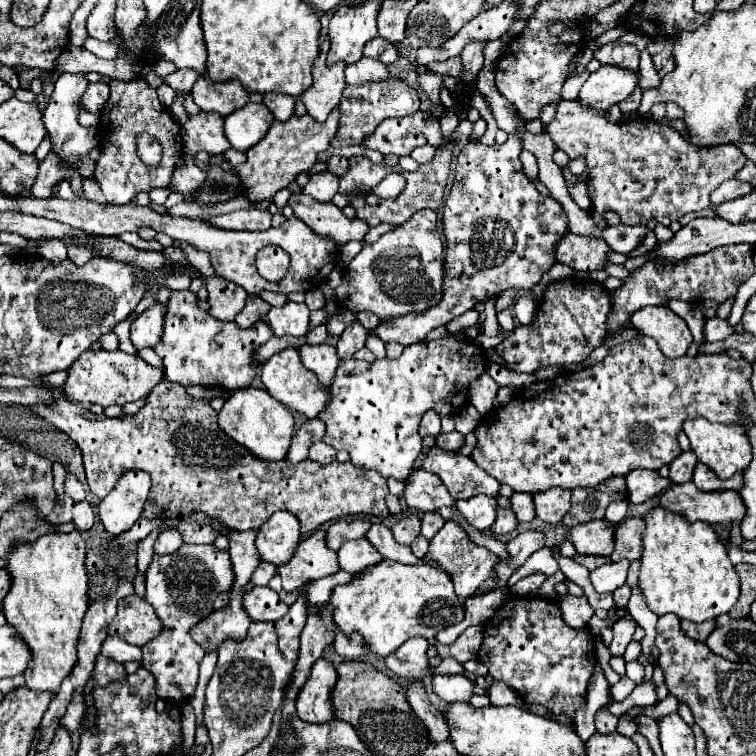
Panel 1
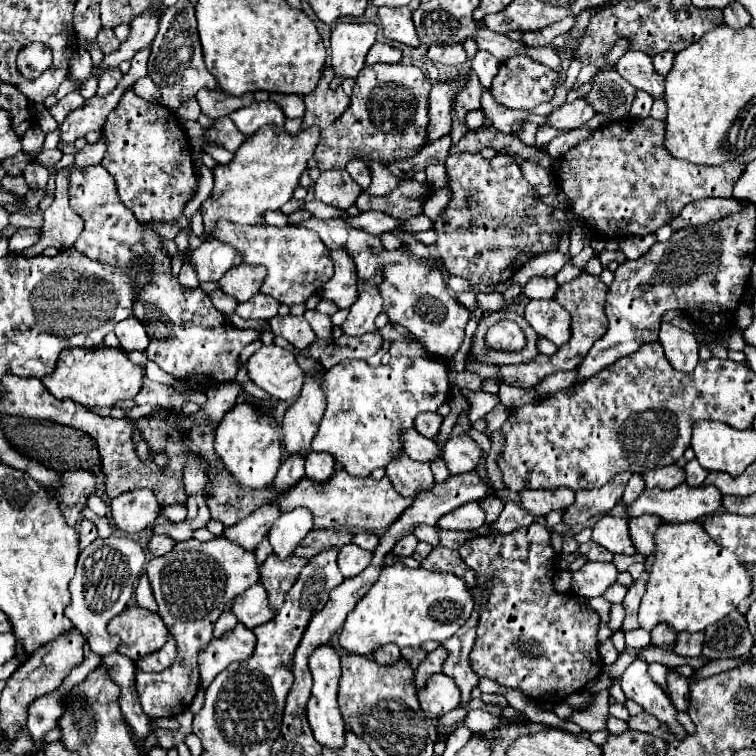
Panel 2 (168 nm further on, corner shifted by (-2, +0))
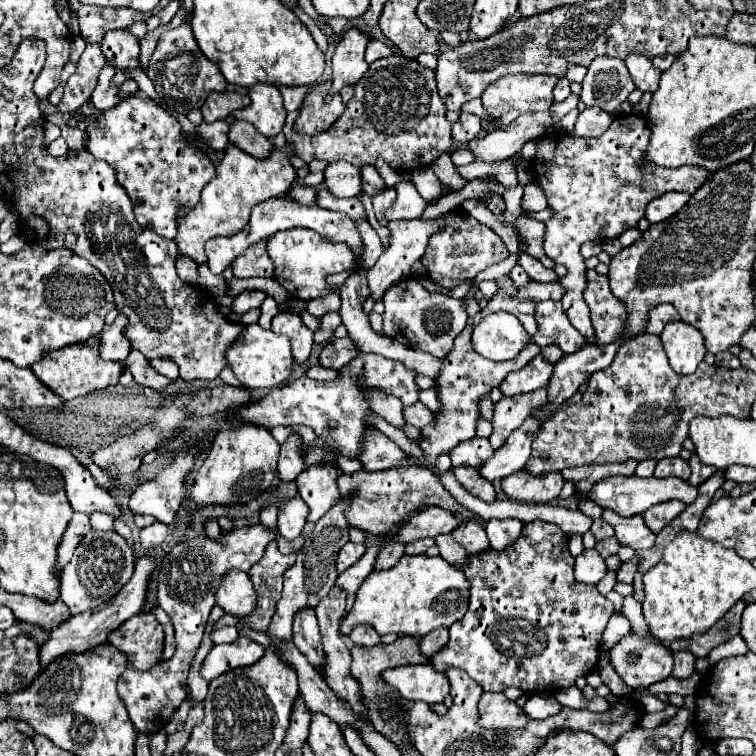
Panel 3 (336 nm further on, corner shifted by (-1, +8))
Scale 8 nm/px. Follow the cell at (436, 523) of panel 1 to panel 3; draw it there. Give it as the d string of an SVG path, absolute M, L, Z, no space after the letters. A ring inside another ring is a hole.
M467 522L467 526L457 526L453 532L451 532L453 540L459 542L469 554L477 554L477 552L483 552L489 548L489 542L487 542L487 534L483 532L483 526L479 526L479 522Z

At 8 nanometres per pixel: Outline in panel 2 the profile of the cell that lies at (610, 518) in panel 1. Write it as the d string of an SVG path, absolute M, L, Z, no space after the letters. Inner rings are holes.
M632 474L632 478L626 484L624 496L622 496L622 504L634 502L634 498L638 498L642 490L644 490L644 478L642 478L642 474Z

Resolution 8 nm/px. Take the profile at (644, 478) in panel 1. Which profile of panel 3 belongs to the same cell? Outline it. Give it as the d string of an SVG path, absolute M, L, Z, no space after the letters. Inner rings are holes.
M681 456L677 458L663 458L657 462L655 466L655 478L667 478L667 476L679 476L683 480L687 480L691 474L689 462L683 460Z

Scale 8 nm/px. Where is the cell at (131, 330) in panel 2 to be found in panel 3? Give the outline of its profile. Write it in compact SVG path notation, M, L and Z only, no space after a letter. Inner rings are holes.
M119 314L111 326L105 326L101 332L101 358L103 360L119 360L123 362L131 352L131 344L123 336L127 328L127 318Z

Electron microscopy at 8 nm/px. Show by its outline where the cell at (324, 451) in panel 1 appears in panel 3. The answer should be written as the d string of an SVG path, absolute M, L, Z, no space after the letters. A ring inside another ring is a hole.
M313 464L303 470L297 478L299 496L309 506L309 520L317 522L335 502L339 500L337 490L337 466L335 464Z

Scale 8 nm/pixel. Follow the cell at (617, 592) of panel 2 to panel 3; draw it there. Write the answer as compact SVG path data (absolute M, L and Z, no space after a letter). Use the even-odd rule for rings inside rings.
M633 558L633 560L629 560L629 562L625 562L625 564L621 566L621 570L617 572L617 582L631 584L635 572L637 572L637 558Z

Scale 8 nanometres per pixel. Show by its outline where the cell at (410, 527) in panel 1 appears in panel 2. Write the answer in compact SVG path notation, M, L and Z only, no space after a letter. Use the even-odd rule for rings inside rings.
M410 534L408 538L402 538L396 546L394 546L394 556L400 556L400 558L406 558L406 556L412 556L412 552L414 552L414 548L416 548L416 544L418 544L418 540L416 540L416 536L414 534Z

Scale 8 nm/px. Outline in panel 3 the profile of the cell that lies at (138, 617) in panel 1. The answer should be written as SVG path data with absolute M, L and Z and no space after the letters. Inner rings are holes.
M139 612L113 630L107 638L117 650L127 654L127 660L137 670L147 670L161 660L163 652L163 626L153 612Z

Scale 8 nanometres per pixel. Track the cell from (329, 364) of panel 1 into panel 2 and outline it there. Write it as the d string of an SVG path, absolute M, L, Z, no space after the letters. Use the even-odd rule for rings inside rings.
M312 376L304 382L300 396L290 404L282 420L282 444L288 456L308 456L312 438L316 436L320 418L324 416L324 392L320 390L322 376Z

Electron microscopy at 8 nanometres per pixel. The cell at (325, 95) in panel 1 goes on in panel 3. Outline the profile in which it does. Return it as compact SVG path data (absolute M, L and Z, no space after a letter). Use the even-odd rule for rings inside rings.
M319 82L315 84L309 94L305 96L305 102L299 110L299 118L295 120L295 130L301 134L319 134L325 132L343 112L345 104L341 100L341 94L333 94L333 98L327 102L331 82Z

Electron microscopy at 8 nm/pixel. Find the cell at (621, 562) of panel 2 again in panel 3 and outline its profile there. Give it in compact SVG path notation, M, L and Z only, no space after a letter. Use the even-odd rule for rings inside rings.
M611 536L611 538L607 538L607 540L603 540L603 542L597 542L597 544L595 544L595 550L597 550L603 558L609 558L609 556L617 554L617 552L619 552L619 548L621 548L621 544L619 544L619 540L617 540L615 536Z

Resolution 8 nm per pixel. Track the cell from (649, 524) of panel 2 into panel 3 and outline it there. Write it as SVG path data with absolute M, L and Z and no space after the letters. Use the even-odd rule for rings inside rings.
M671 500L671 502L663 502L659 506L653 506L651 510L643 512L643 520L647 524L647 528L653 530L653 534L659 534L659 530L663 530L677 514L681 514L685 510L685 504L679 500Z

